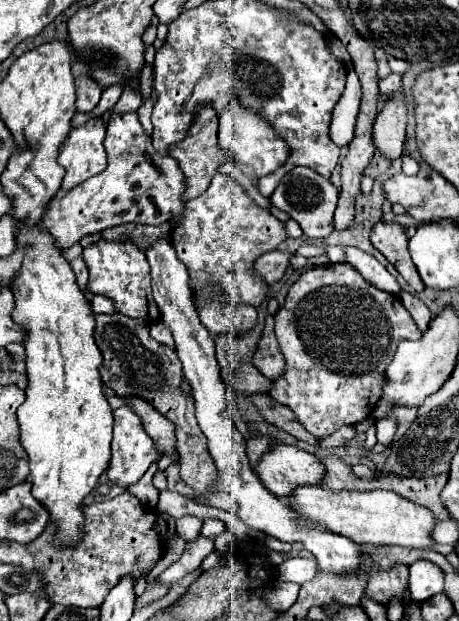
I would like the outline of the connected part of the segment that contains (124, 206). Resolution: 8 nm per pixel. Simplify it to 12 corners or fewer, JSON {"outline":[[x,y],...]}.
{"outline":[[137,112],[111,114],[107,168],[57,192],[41,228],[85,234],[181,216],[183,176]]}

